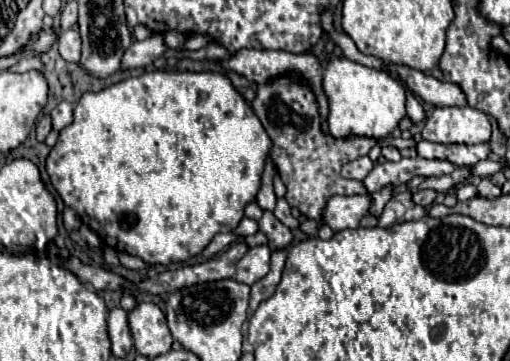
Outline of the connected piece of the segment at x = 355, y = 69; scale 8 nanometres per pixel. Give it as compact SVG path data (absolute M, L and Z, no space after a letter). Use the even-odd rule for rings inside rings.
M333 56L323 72L323 92L329 102L327 126L333 138L389 136L405 116L405 90L385 70L367 68L345 56Z

